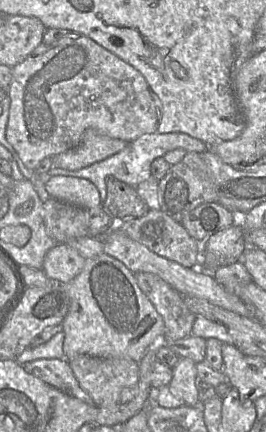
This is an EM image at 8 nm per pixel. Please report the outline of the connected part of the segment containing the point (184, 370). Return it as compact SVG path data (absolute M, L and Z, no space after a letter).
M179 358L173 367L172 379L168 385L170 391L183 400L184 405L200 405L197 390L196 363L190 358Z

